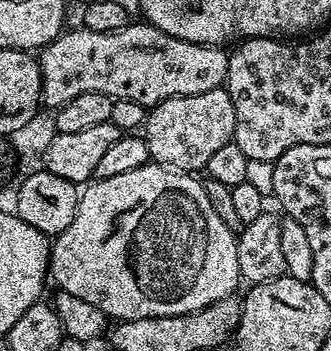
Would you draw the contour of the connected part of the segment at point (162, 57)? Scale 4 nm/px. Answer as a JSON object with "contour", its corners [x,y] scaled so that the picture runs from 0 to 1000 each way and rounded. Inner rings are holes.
{"contour":[[[402,60],[390,74],[335,94],[287,94],[254,71],[236,74],[236,88],[199,83],[178,108],[124,137],[118,177],[124,288],[139,308],[169,311],[202,299],[202,288],[215,288],[215,276],[239,276],[239,265],[311,265],[344,285],[420,288],[420,299],[459,311],[474,293],[505,288],[517,276],[625,265],[671,245],[686,219],[692,160],[668,134],[553,117],[541,105],[517,105],[468,83],[453,66]]]}

